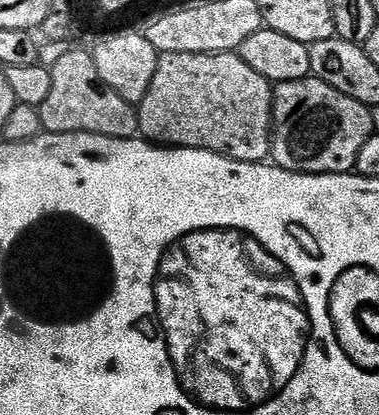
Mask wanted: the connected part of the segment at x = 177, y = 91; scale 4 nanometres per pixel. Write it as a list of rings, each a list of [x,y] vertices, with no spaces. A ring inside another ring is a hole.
[[[237,53],[160,55],[159,68],[149,85],[149,93],[137,105],[142,138],[168,147],[200,147],[218,155],[228,155],[242,163],[261,163],[271,154],[271,112],[275,106],[273,84],[249,69]]]

